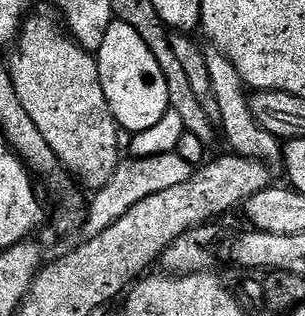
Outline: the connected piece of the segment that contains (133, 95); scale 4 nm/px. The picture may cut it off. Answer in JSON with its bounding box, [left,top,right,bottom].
[95,21,170,133]

